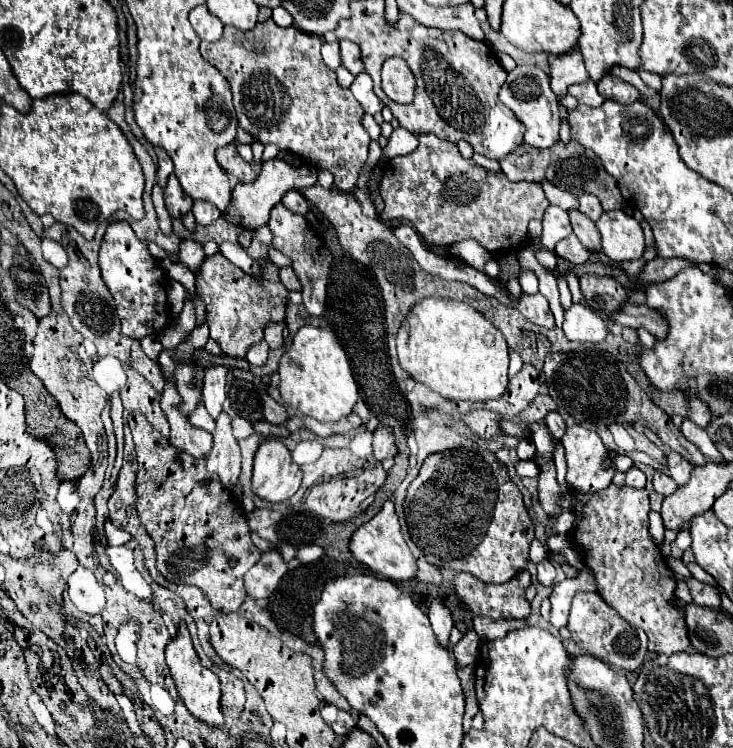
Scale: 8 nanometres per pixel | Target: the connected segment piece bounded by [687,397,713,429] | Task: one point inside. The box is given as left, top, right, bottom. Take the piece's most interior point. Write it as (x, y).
(700, 414)

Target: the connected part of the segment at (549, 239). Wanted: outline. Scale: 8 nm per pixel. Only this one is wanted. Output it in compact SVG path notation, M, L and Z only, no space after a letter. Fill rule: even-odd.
M549 205L543 215L543 235L541 235L543 247L547 251L553 251L555 243L569 235L571 235L571 225L569 225L567 213L561 207Z

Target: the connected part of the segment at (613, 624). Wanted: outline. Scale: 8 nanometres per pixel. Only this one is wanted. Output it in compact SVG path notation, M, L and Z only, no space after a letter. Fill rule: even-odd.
M577 593L575 595L573 605L571 605L571 613L569 613L567 629L571 633L571 639L583 651L595 655L597 659L601 659L609 665L615 665L615 667L621 667L621 669L627 669L627 671L635 671L645 661L645 655L647 655L647 635L645 635L645 631L631 627L597 593Z

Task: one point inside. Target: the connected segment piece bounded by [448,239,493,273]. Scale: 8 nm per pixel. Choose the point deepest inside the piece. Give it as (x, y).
(469, 250)

